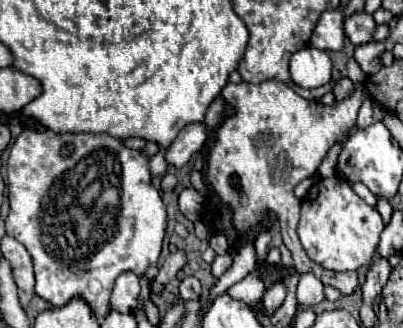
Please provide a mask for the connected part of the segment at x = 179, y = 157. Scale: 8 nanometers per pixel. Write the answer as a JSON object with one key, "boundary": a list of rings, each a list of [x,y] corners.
{"boundary":[[[197,122],[197,124],[189,124],[185,126],[179,136],[175,138],[175,142],[169,146],[167,150],[167,162],[173,164],[173,166],[183,166],[189,162],[189,158],[201,150],[201,146],[205,144],[207,140],[207,126],[203,122]]]}

